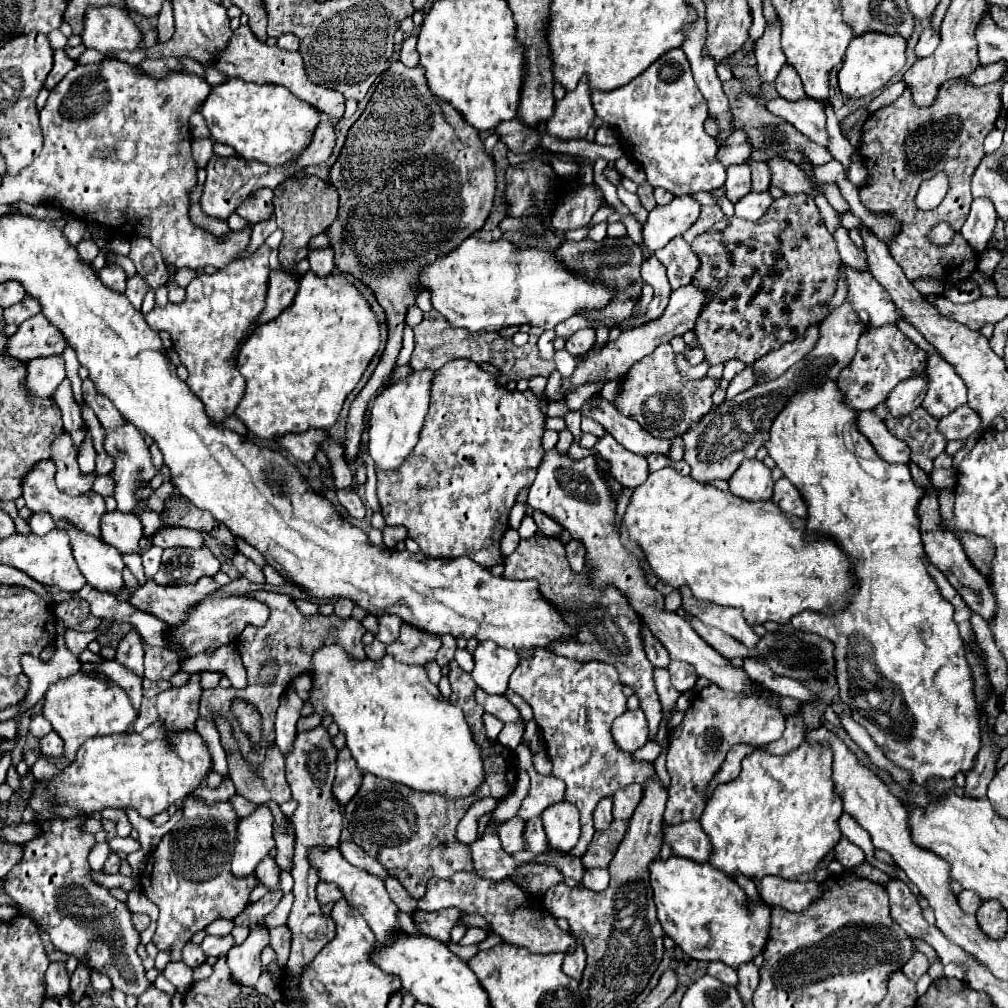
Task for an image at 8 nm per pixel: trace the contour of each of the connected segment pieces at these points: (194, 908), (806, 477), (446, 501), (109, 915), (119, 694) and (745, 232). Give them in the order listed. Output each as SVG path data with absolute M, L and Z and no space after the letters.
M188 796L182 810L184 816L178 822L178 828L160 840L140 874L144 894L160 908L152 942L158 950L168 952L172 962L180 960L180 950L194 932L204 930L218 918L234 920L242 914L250 890L258 884L256 876L234 878L230 872L238 818L234 818L234 810L228 802L208 806Z
M824 382L820 388L810 388L806 394L790 400L786 410L774 420L764 446L806 502L806 532L832 538L848 554L852 562L850 572L858 582L852 600L838 614L804 610L790 624L802 632L820 634L834 644L842 702L852 708L852 718L872 734L886 758L910 772L916 784L924 784L930 776L954 778L956 772L968 772L982 746L978 702L974 698L972 672L964 658L964 642L952 620L954 608L942 598L938 584L928 572L928 556L920 540L920 520L916 516L922 488L912 482L906 464L890 464L874 452L856 428L856 410L842 406L836 382Z
M454 360L448 362L446 366L442 366L440 370L436 370L434 378L432 378L432 386L430 386L430 410L428 416L424 420L422 432L420 432L420 440L414 446L414 450L408 454L406 462L394 470L394 474L378 474L378 500L382 506L382 516L386 520L386 524L390 526L406 526L408 528L408 538L416 540L416 544L420 546L420 552L424 552L424 556L428 558L458 558L458 556L468 556L470 560L478 562L484 568L490 568L494 564L502 564L504 556L500 550L500 540L504 536L504 532L508 530L508 514L518 498L518 494L530 486L530 482L534 482L534 474L538 468L538 462L542 460L544 448L542 448L542 434L544 434L544 422L546 422L546 414L540 410L540 402L550 402L550 398L546 396L546 392L542 392L542 396L534 394L530 388L520 392L520 390L508 390L504 386L498 386L496 378L482 370L476 362L470 360Z
M74 818L74 822L38 822L42 828L42 834L30 842L24 844L24 856L22 860L10 870L6 876L6 892L20 904L22 912L30 912L36 922L42 924L44 930L48 930L52 944L56 950L74 954L78 960L82 956L88 958L88 964L92 968L104 970L104 974L112 980L114 990L124 992L126 996L142 996L152 984L146 978L146 970L142 966L142 960L136 954L136 946L140 942L138 932L132 924L132 914L126 908L124 902L118 902L114 896L110 896L108 888L96 884L90 880L90 866L88 866L88 852L96 844L92 834L82 834L80 826L84 824L84 818Z
M74 674L50 684L44 696L42 716L52 724L54 732L64 740L64 756L72 762L78 748L92 736L122 734L130 722L136 720L136 710L130 706L126 692L112 680L98 674Z
M784 194L782 198L776 198L766 214L756 222L724 216L708 232L694 238L690 246L700 260L692 286L698 286L710 294L710 300L702 308L694 326L698 348L704 350L704 360L710 366L724 364L730 358L736 358L748 366L766 352L800 338L810 324L826 318L826 304L836 292L840 258L834 238L830 238L820 210L810 196Z

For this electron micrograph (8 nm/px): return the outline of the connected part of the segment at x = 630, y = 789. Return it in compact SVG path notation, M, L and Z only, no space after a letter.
M630 784L622 790L618 790L612 800L614 800L614 808L612 808L612 814L614 814L614 820L628 820L634 812L634 808L638 806L642 798L642 786L640 784Z

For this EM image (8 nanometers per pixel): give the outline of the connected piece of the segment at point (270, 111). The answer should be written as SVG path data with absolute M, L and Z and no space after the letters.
M228 78L212 86L202 102L200 114L216 142L232 146L242 158L266 162L270 166L286 164L298 156L306 144L310 144L314 128L320 122L318 112L310 104L298 100L290 90L278 84L256 84L240 78Z

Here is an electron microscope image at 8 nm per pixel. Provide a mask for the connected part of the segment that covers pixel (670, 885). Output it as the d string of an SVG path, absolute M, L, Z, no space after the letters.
M670 856L668 860L656 858L648 866L650 870L650 884L654 890L654 902L658 908L658 920L662 924L664 934L668 934L690 958L694 960L720 960L732 968L738 968L742 962L750 962L766 944L770 926L770 908L762 904L750 902L746 892L726 874L714 870L710 864L700 864L682 856Z

